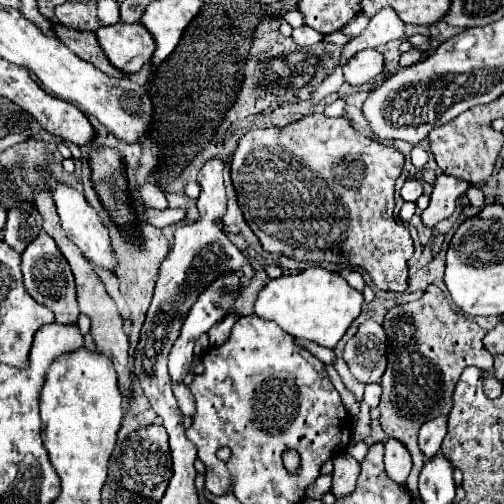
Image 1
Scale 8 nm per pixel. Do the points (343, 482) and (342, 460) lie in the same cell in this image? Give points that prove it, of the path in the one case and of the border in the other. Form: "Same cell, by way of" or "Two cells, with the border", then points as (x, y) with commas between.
Same cell, by way of (345, 480)

